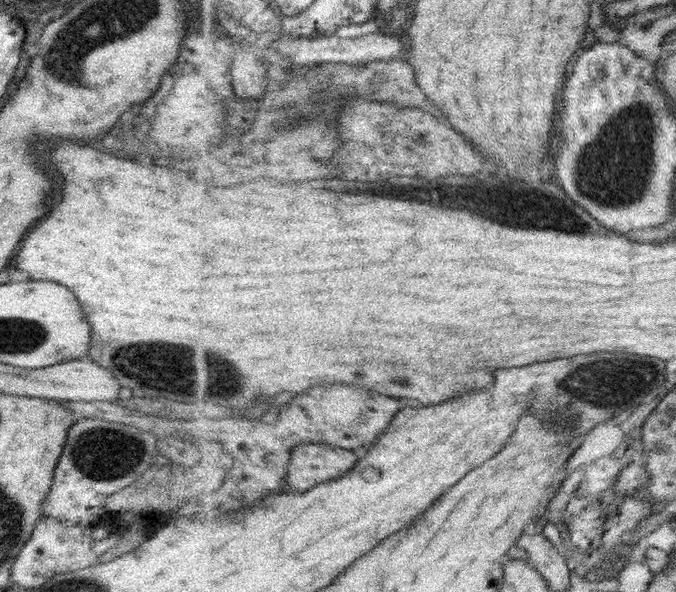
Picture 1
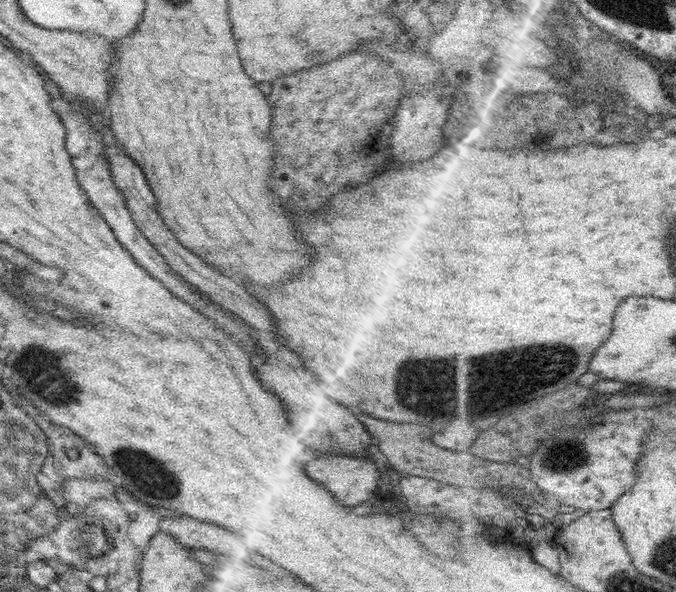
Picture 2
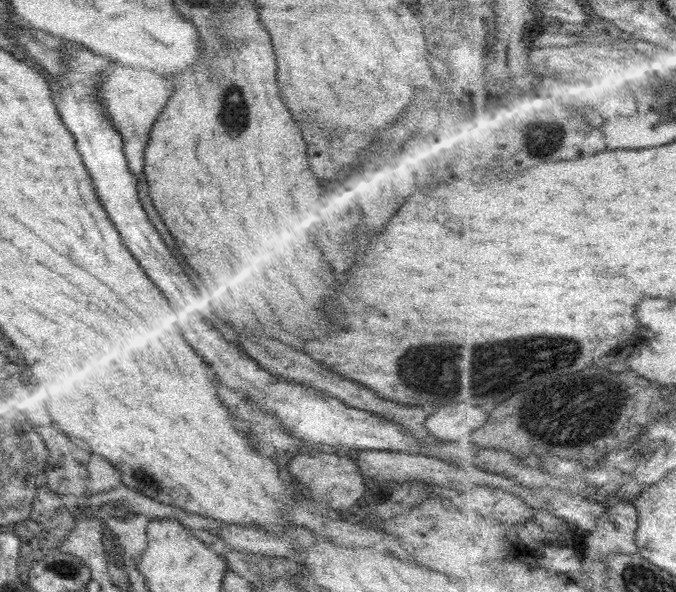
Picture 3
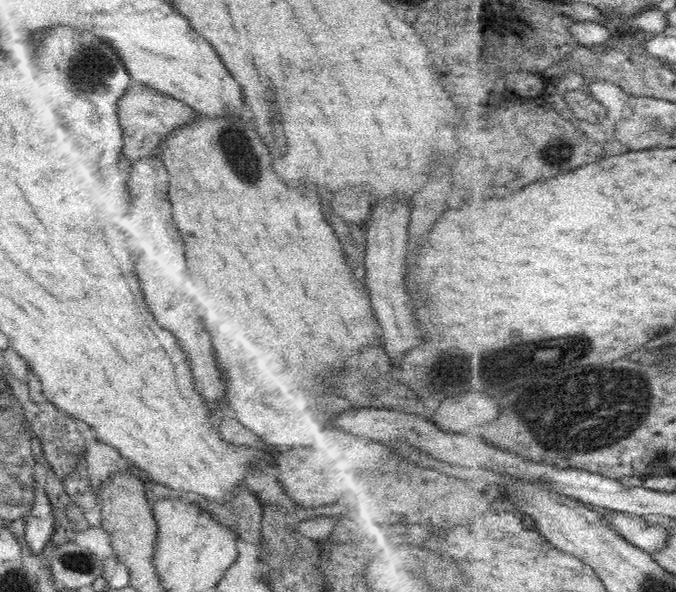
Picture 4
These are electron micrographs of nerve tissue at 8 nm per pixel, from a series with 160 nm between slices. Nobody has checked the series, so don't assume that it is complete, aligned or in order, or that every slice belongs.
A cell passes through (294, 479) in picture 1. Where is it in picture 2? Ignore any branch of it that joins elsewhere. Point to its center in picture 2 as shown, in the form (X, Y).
(351, 481)

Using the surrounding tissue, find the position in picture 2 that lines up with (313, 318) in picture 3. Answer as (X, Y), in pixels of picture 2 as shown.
(329, 310)

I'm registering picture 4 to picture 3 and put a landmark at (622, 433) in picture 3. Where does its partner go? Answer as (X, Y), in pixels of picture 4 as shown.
(631, 435)

